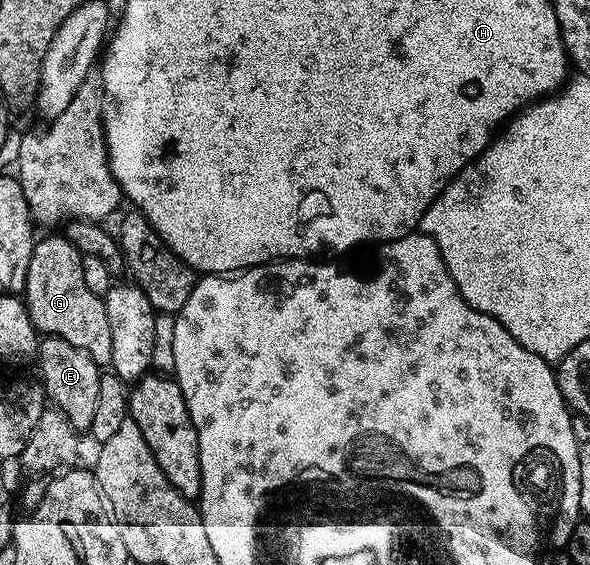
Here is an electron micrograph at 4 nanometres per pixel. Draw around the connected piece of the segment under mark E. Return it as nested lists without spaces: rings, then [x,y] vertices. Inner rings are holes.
[[[42,336],[38,342],[36,365],[42,371],[40,383],[46,389],[49,403],[64,414],[64,418],[79,434],[89,433],[96,411],[96,397],[100,390],[100,365],[84,350],[64,342],[64,338]]]

